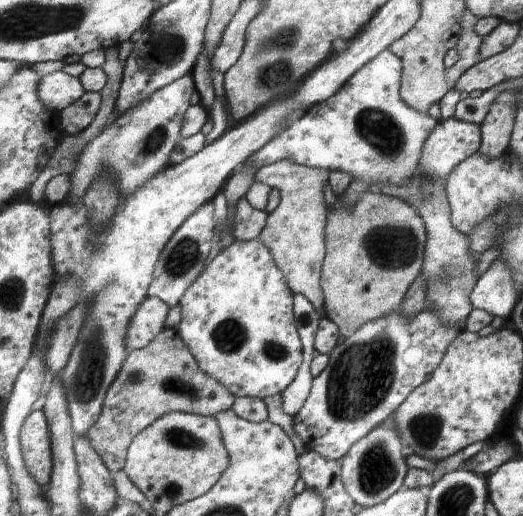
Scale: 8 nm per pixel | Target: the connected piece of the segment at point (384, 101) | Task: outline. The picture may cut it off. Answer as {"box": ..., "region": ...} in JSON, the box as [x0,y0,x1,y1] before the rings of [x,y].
{"box":[245,49,438,190],"region":[[[389,49],[377,53],[361,70],[357,70],[352,78],[347,79],[337,93],[329,99],[311,105],[291,127],[265,143],[261,150],[245,162],[247,169],[261,169],[265,165],[277,161],[291,159],[299,165],[327,171],[345,171],[352,181],[367,181],[376,190],[379,183],[388,183],[398,187],[409,183],[413,173],[421,161],[421,151],[425,141],[437,127],[438,121],[429,113],[421,113],[401,99],[400,86],[403,78],[403,60]]]}

